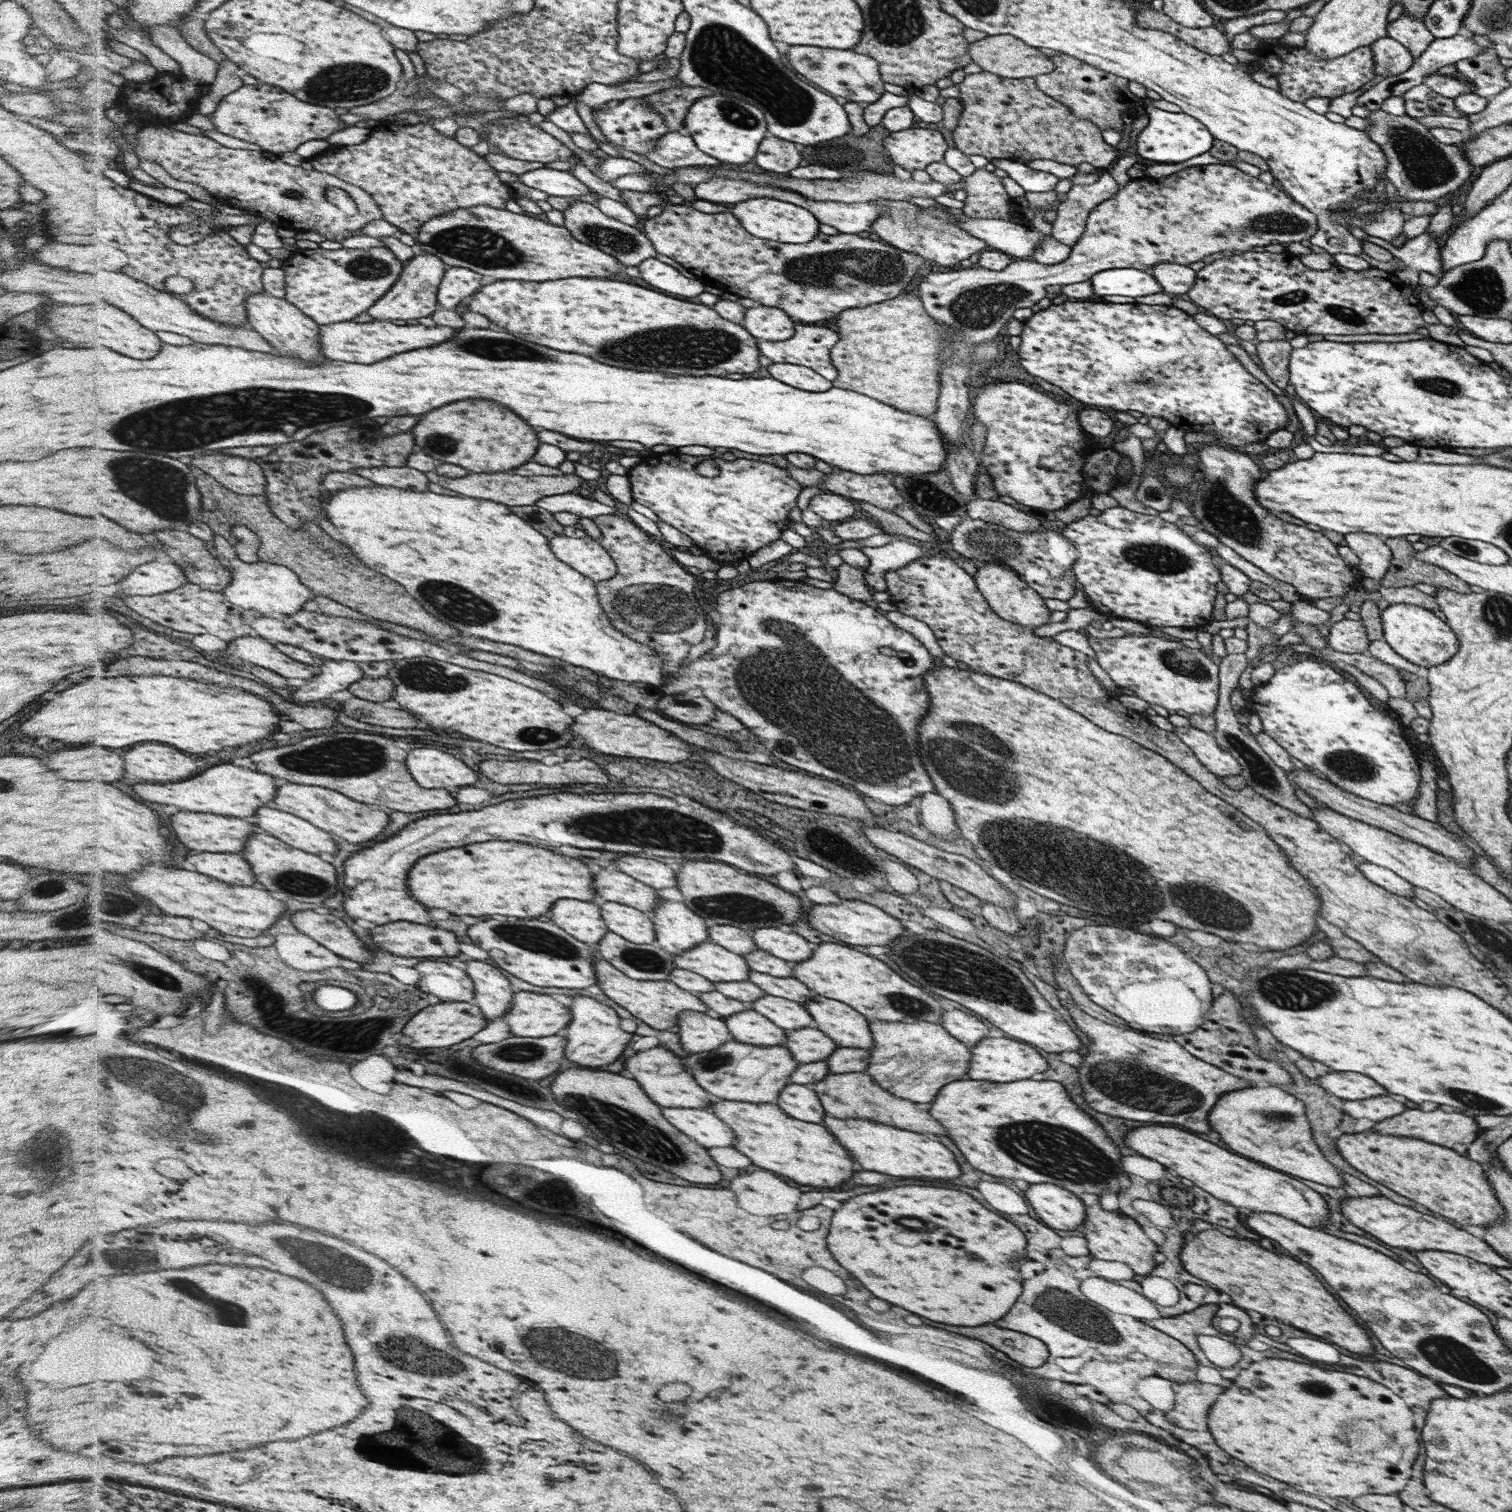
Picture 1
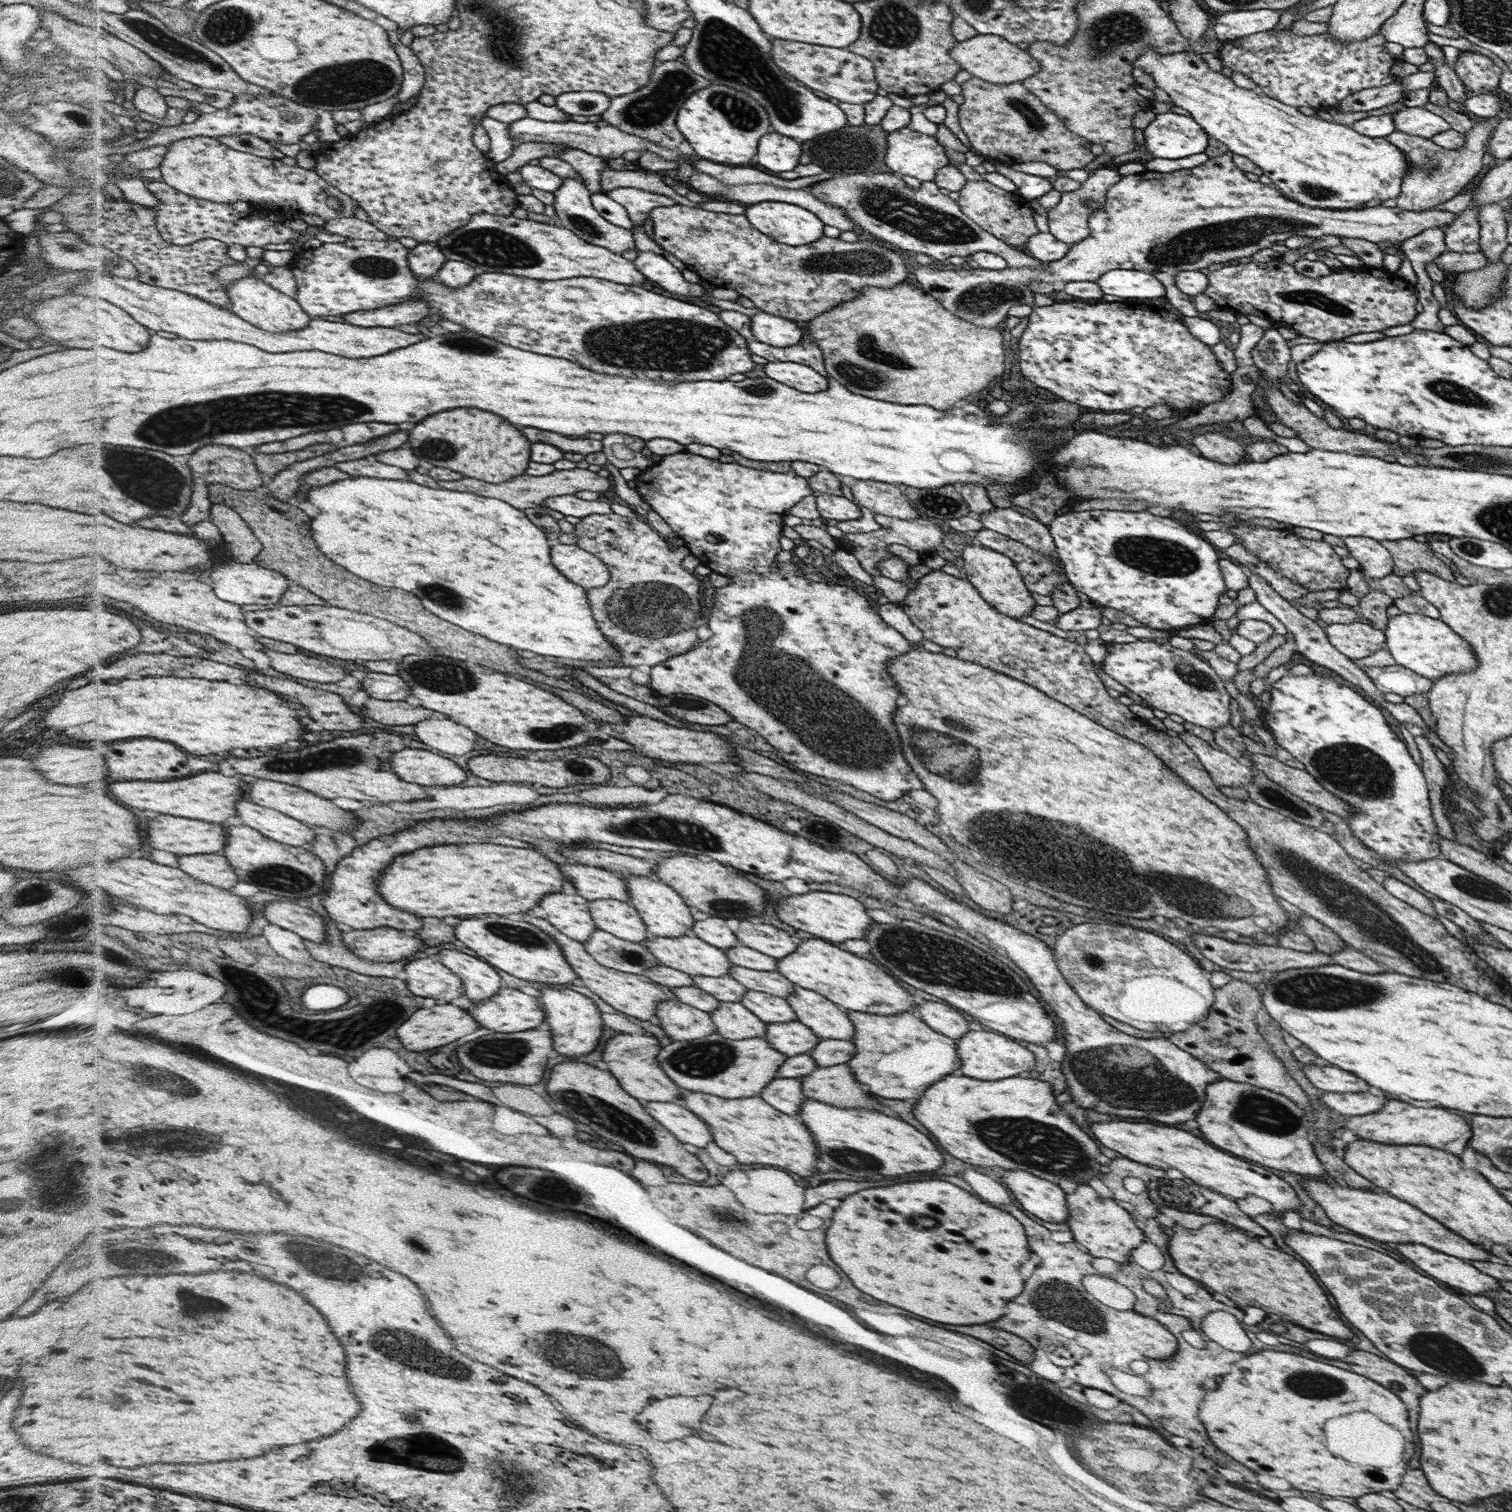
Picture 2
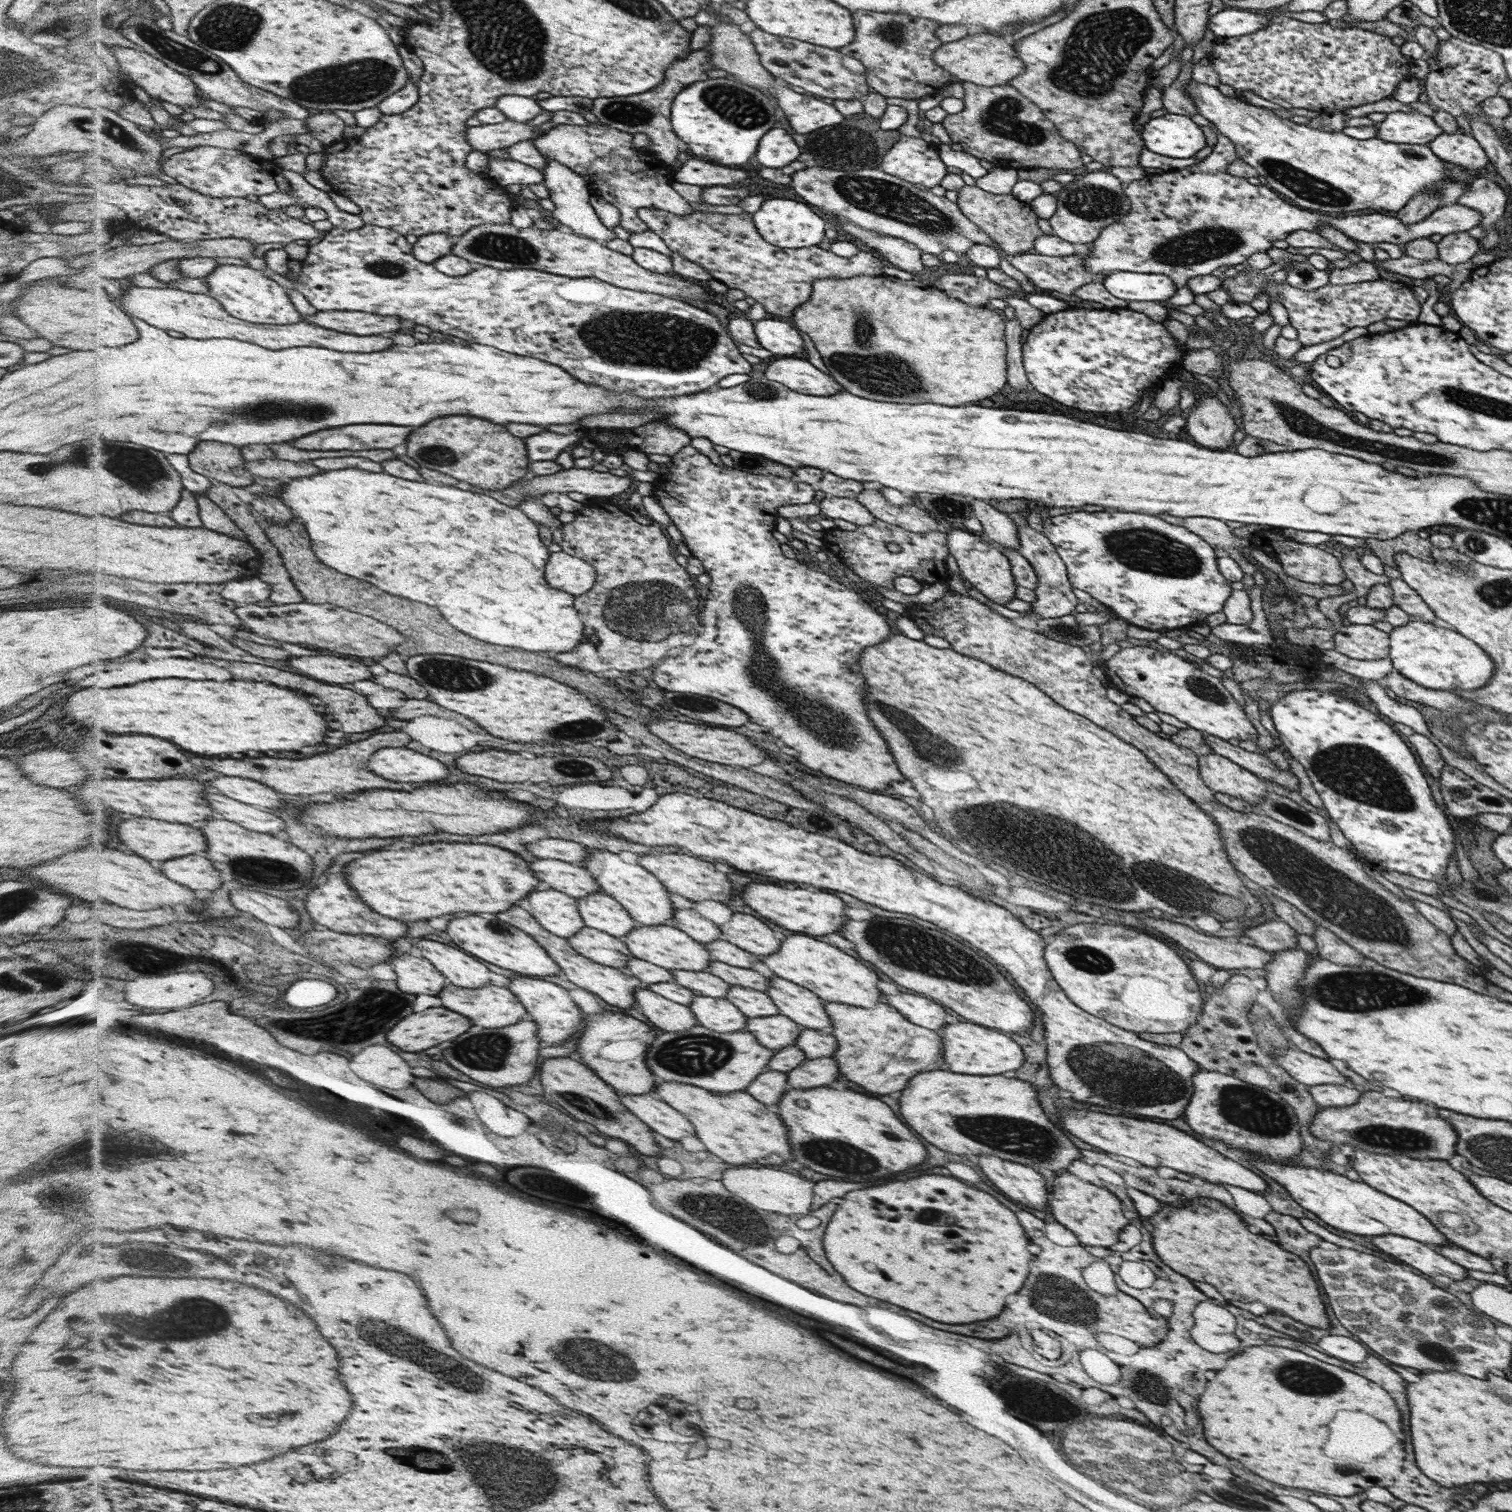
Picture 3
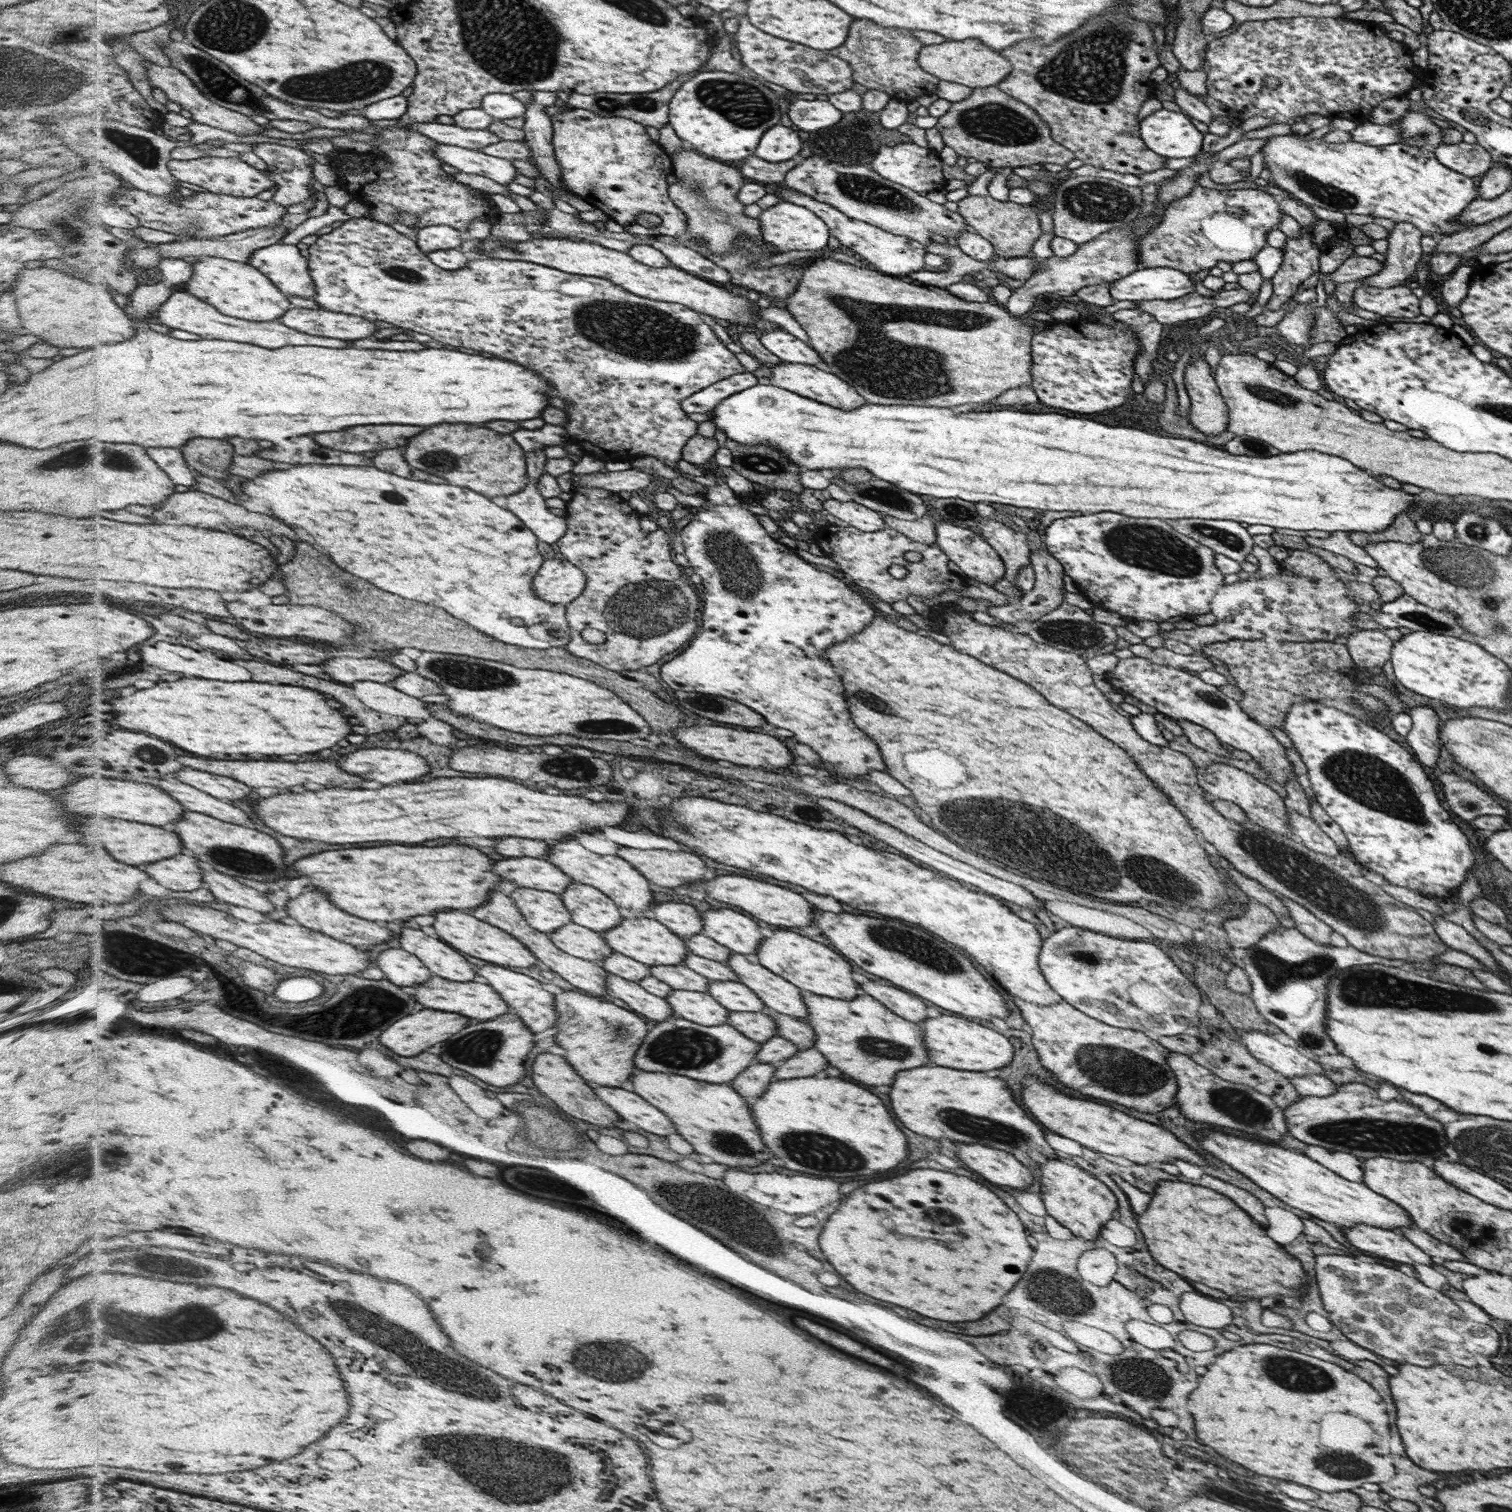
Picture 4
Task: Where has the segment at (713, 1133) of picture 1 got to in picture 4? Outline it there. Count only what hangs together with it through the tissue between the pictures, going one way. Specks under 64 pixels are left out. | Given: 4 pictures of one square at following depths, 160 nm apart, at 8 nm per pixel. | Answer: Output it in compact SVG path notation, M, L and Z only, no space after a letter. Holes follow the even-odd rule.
M596 1086L596 1094L600 1094L599 1097L608 1103L608 1106L611 1106L622 1119L636 1124L646 1132L665 1137L677 1133L675 1123L668 1118L667 1114L656 1106L650 1106L646 1102L647 1099L634 1092L628 1092L622 1088Z

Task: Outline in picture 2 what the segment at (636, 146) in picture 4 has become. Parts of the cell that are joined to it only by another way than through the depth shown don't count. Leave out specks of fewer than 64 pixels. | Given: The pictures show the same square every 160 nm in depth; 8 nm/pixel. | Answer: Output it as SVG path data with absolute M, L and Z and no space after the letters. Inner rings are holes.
M522 142L519 146L513 148L510 158L495 164L496 171L506 176L530 163L533 159L559 157L564 149L570 149L570 146L556 143L550 144L548 142ZM632 187L613 188L609 190L608 195L612 200L624 206L634 225L643 225L654 209L672 207L677 204L669 196Z

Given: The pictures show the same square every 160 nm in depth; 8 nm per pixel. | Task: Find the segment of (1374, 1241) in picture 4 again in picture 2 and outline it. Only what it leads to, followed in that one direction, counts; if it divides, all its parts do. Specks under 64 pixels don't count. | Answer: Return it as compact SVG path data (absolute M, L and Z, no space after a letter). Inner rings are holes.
M1394 1243L1394 1248L1410 1260L1412 1267L1441 1284L1450 1284L1450 1290L1458 1294L1466 1290L1472 1295L1482 1295L1481 1292L1502 1288L1497 1278L1480 1272L1461 1258L1418 1243Z

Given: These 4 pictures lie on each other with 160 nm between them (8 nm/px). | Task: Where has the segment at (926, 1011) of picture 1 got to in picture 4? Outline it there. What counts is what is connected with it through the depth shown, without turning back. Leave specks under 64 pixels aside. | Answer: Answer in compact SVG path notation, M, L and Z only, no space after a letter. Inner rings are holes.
M776 929L772 936L760 941L755 953L762 967L795 983L803 992L842 1000L852 1000L863 993L859 984L852 980L850 964L840 954L809 937L800 936L797 930Z

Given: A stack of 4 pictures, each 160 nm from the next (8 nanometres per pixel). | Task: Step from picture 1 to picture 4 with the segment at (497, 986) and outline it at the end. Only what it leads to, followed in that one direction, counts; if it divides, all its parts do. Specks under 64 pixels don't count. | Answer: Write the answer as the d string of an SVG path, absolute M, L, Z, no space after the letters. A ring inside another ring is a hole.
M404 927L400 934L400 948L417 956L434 977L454 982L470 982L476 978L470 962L441 939L432 938L420 929Z

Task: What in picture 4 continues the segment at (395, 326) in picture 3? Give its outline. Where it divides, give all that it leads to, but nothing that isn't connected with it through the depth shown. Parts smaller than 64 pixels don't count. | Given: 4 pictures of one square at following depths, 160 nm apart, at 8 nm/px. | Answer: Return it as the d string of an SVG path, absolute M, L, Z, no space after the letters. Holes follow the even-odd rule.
M293 307L281 321L296 330L314 336L328 336L340 340L358 340L370 336L378 327L374 321L356 316L342 314L328 309L308 309Z

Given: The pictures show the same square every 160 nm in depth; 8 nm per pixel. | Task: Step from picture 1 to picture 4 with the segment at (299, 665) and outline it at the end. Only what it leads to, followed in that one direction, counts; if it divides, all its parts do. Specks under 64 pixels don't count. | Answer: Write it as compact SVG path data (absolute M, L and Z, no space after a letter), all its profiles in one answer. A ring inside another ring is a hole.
M334 657L327 662L323 662L334 680L342 684L352 684L358 681L372 681L382 684L391 683L405 673L405 670L395 667L389 660L379 657L354 658L354 657Z

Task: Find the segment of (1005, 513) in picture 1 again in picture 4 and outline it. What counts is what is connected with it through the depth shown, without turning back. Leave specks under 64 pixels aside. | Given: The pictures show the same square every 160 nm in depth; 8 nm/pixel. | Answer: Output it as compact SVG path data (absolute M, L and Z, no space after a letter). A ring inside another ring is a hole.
M1040 548L1030 552L1030 560L1030 566L1035 570L1035 588L1025 592L1022 598L1009 602L1007 605L987 607L987 612L990 616L1012 625L1019 620L1022 620L1022 622L1034 622L1064 601L1063 593L1066 590L1064 589L1062 578L1065 570L1058 562L1058 559L1052 557L1050 552L1045 552L1043 548Z

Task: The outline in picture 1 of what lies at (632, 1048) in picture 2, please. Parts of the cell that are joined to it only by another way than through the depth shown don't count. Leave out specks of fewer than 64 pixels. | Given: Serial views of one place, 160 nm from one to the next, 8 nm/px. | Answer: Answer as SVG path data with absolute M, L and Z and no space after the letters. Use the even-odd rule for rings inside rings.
M662 1045L626 1058L626 1070L632 1074L632 1078L636 1078L636 1082L640 1082L640 1086L644 1086L644 1090L648 1090L648 1094L652 1094L652 1098L656 1098L656 1102L660 1102L660 1106L706 1108L710 1096L696 1084L696 1080L688 1072L684 1072L684 1068L680 1056Z

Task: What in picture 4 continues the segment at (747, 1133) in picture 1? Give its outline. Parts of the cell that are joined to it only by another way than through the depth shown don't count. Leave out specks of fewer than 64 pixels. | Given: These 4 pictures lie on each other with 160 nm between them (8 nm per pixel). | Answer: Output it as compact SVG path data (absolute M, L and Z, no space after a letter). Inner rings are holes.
M636 1070L636 1078L632 1078L632 1086L636 1094L642 1094L648 1102L656 1102L656 1107L671 1118L675 1123L677 1133L692 1144L694 1152L710 1156L718 1164L726 1164L730 1169L744 1168L744 1166L758 1166L772 1154L762 1144L760 1132L754 1124L754 1116L749 1100L738 1092L734 1092L729 1084L708 1084L708 1082L696 1082L696 1079L680 1076L677 1074L660 1074L660 1072L644 1072Z

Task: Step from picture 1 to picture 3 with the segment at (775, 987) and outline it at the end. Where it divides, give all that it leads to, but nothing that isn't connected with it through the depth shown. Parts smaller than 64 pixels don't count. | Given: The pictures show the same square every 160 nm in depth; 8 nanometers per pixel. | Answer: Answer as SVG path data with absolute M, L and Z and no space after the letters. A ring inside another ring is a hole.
M712 961L707 971L725 980L732 986L743 986L765 992L769 985L769 978L764 977L764 975L757 971L729 966L722 962Z

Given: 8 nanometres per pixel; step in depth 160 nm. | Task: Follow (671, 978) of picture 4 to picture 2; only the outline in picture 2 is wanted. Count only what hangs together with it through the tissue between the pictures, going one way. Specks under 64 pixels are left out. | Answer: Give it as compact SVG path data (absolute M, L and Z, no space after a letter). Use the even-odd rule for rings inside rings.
M729 974L721 977L711 976L691 976L693 985L701 988L704 992L714 996L716 1000L722 1002L739 1002L745 995L747 988L734 980Z

